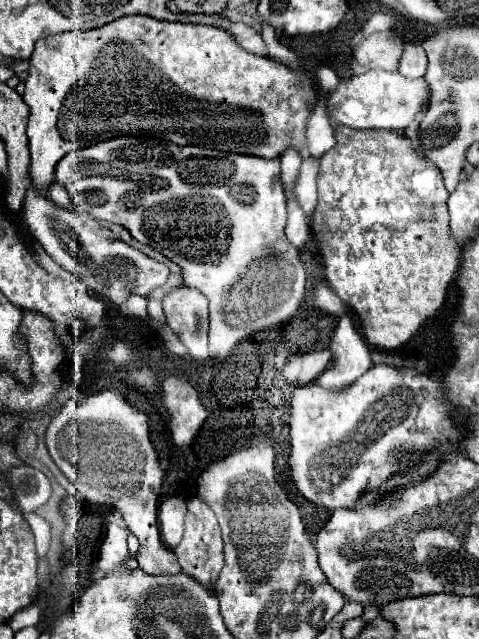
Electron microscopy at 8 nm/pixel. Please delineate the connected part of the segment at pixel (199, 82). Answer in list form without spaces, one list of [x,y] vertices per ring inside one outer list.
[[[122,16],[110,24],[104,24],[94,30],[70,30],[66,34],[54,34],[46,36],[36,42],[34,54],[30,58],[30,74],[26,78],[26,92],[24,102],[30,106],[30,120],[28,120],[28,140],[30,140],[30,178],[34,188],[48,196],[50,184],[56,182],[54,170],[62,156],[66,156],[72,150],[86,148],[90,144],[102,142],[106,138],[114,136],[156,136],[168,142],[174,142],[178,146],[202,146],[202,148],[214,148],[222,152],[236,152],[236,154],[250,154],[258,158],[280,158],[288,148],[294,148],[302,152],[306,148],[306,128],[308,118],[312,110],[316,108],[320,100],[320,86],[316,84],[316,78],[308,72],[294,72],[288,66],[272,60],[270,56],[256,56],[246,52],[238,40],[214,26],[202,26],[202,24],[182,24],[182,22],[166,22],[166,20],[154,20],[148,16]]]

